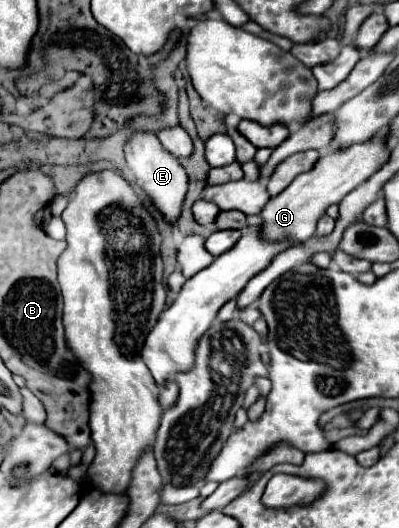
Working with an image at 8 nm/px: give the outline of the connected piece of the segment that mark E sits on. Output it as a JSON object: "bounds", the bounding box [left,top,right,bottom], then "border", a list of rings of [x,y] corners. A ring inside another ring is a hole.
{"bounds":[125,131,187,225],"border":[[[137,131],[127,139],[125,159],[127,159],[127,165],[131,167],[133,175],[141,181],[143,191],[153,199],[153,203],[165,215],[165,219],[175,225],[175,221],[179,219],[179,213],[181,213],[185,193],[187,193],[187,173],[183,169],[183,165],[179,163],[179,159],[169,155],[169,151],[165,151],[165,147],[161,147],[161,141],[151,131]]]}

